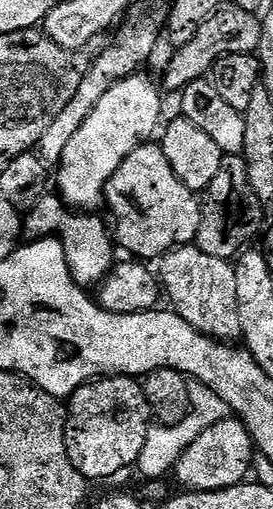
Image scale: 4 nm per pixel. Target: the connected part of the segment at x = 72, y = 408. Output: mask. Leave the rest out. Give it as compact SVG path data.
M131 376L97 378L72 392L66 407L69 460L83 478L111 478L138 463L153 425L142 381Z

